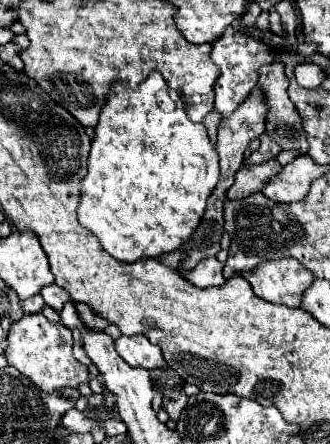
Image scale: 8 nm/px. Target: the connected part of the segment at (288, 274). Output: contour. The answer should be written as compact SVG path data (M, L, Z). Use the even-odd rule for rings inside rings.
M282 258L274 262L268 260L258 264L250 272L240 274L250 282L258 298L284 306L300 306L300 296L314 278L294 258Z

